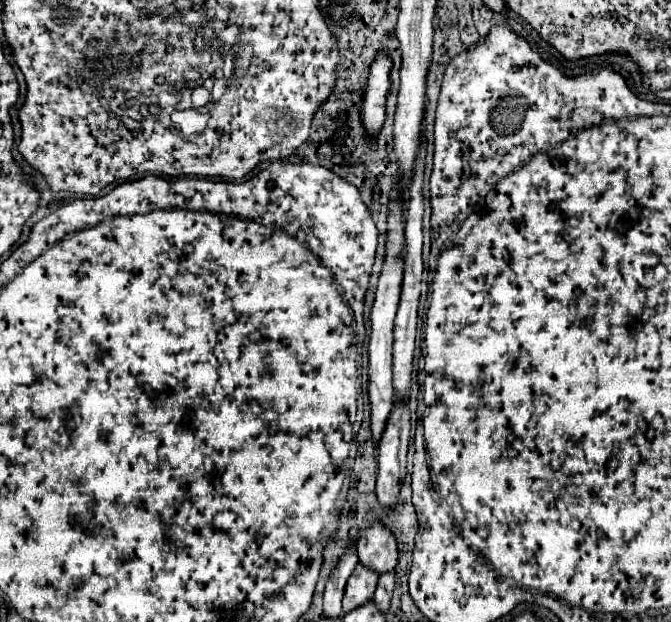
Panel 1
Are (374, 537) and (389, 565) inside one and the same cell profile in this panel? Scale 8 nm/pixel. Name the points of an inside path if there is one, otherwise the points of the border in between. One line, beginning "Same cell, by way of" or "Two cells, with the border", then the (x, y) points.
Same cell, by way of (383, 551)

